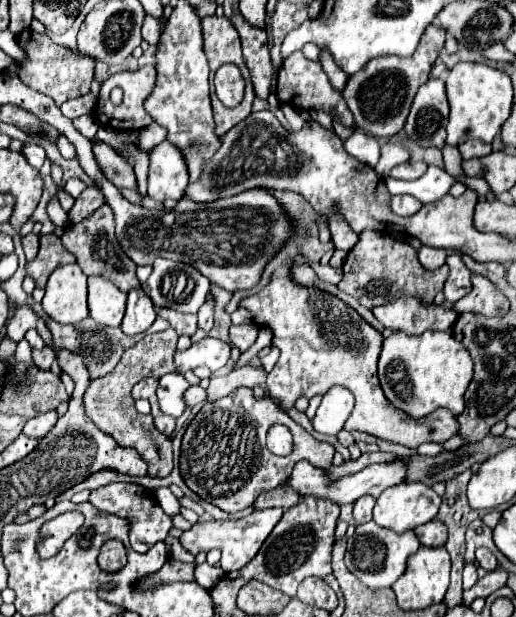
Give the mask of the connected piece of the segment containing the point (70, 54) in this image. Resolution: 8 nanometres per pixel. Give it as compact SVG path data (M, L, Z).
M23 30L21 34L17 34L17 44L25 50L25 60L21 64L19 78L29 88L51 96L59 106L69 98L79 98L89 92L95 74L95 58L81 54L79 50L59 46L47 34L39 34L35 30Z

